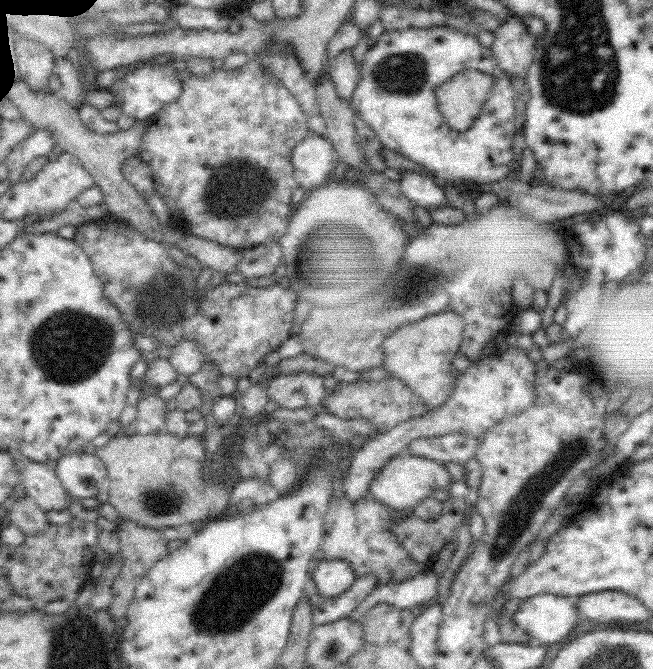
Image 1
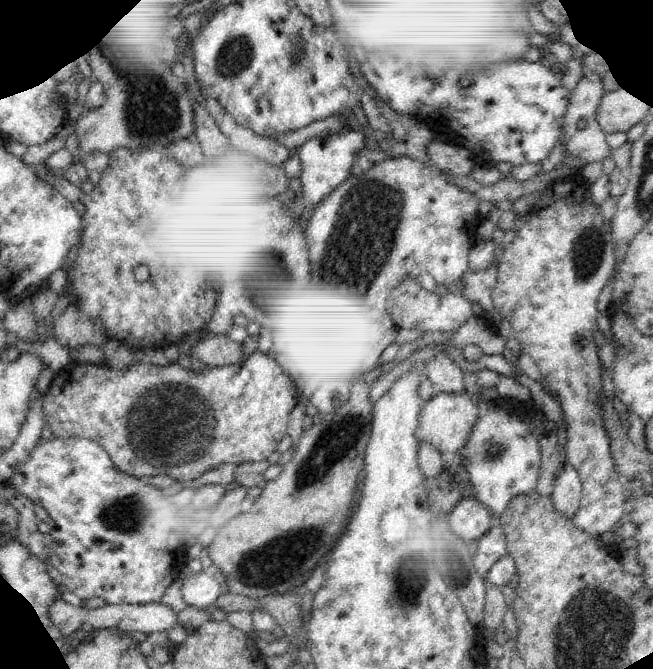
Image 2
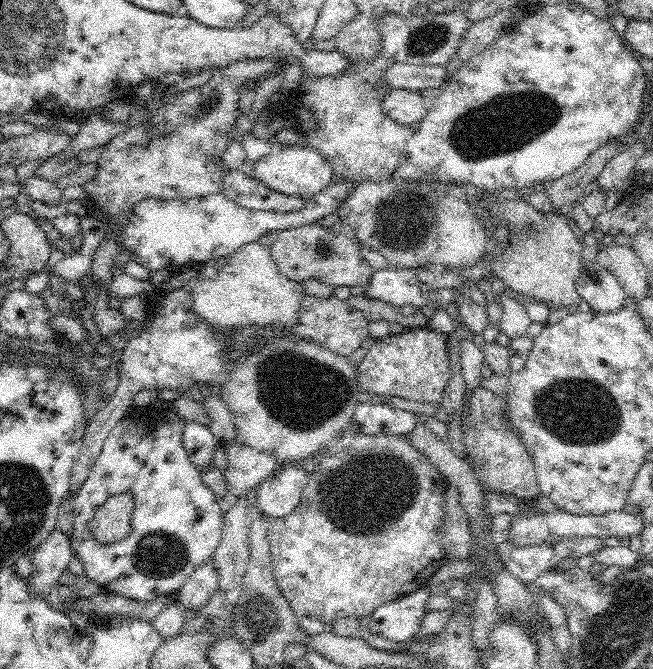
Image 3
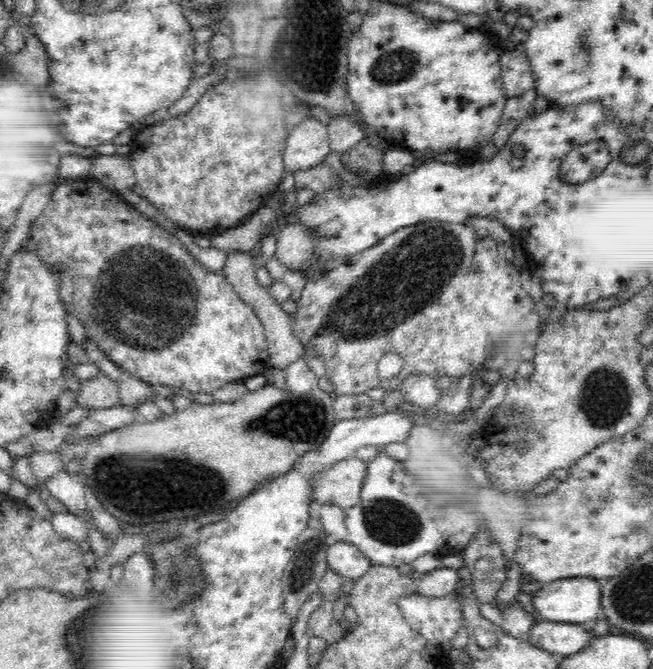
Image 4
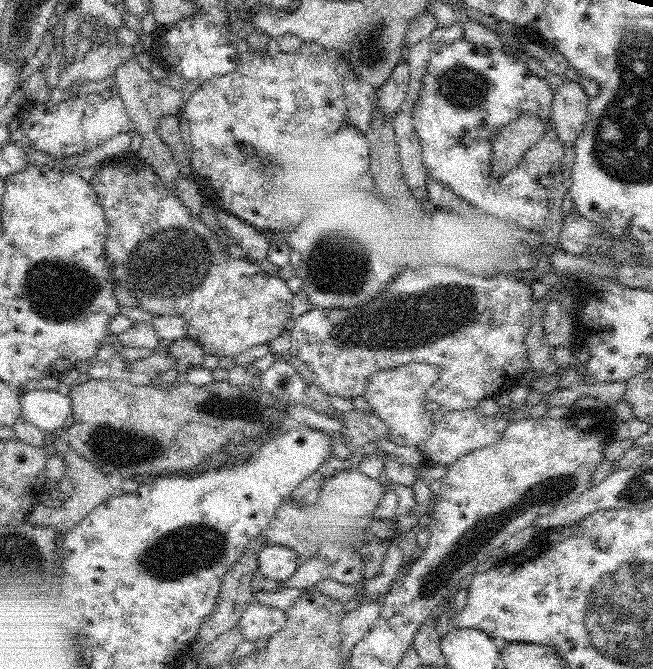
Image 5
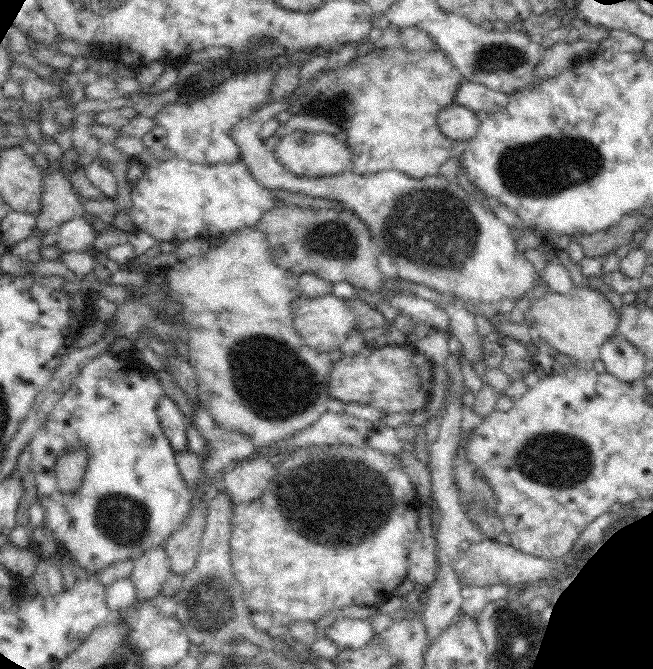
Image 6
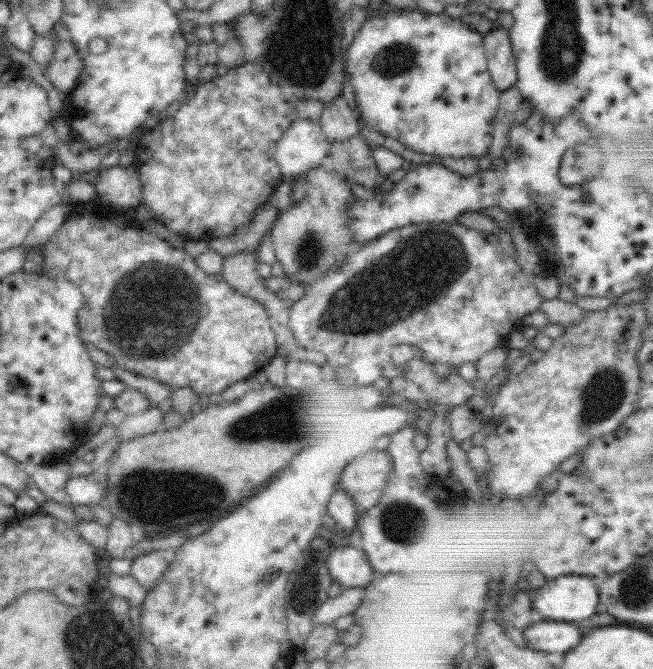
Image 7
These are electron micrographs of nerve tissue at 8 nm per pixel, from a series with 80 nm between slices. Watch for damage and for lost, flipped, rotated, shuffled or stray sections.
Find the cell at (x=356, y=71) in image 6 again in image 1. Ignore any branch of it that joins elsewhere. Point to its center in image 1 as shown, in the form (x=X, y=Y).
(x=362, y=533)

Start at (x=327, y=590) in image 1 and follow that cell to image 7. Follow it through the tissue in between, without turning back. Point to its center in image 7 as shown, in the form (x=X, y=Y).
(x=349, y=568)

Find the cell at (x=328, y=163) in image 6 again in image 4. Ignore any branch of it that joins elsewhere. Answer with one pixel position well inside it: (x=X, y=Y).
(x=341, y=486)

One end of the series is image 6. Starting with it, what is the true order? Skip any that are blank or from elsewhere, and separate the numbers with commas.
6, 3, 1, 5, 2, 7, 4

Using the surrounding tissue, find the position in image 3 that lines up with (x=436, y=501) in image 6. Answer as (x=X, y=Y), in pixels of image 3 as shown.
(x=466, y=474)

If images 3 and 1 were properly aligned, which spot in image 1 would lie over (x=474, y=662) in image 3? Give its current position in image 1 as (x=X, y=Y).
(x=70, y=66)

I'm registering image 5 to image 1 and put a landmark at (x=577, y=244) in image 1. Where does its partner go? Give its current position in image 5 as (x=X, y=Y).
(x=605, y=315)

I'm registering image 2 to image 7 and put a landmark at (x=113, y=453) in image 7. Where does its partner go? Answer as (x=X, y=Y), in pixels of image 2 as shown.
(x=210, y=548)

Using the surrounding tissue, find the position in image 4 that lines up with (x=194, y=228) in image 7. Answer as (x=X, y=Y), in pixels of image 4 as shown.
(x=192, y=224)

